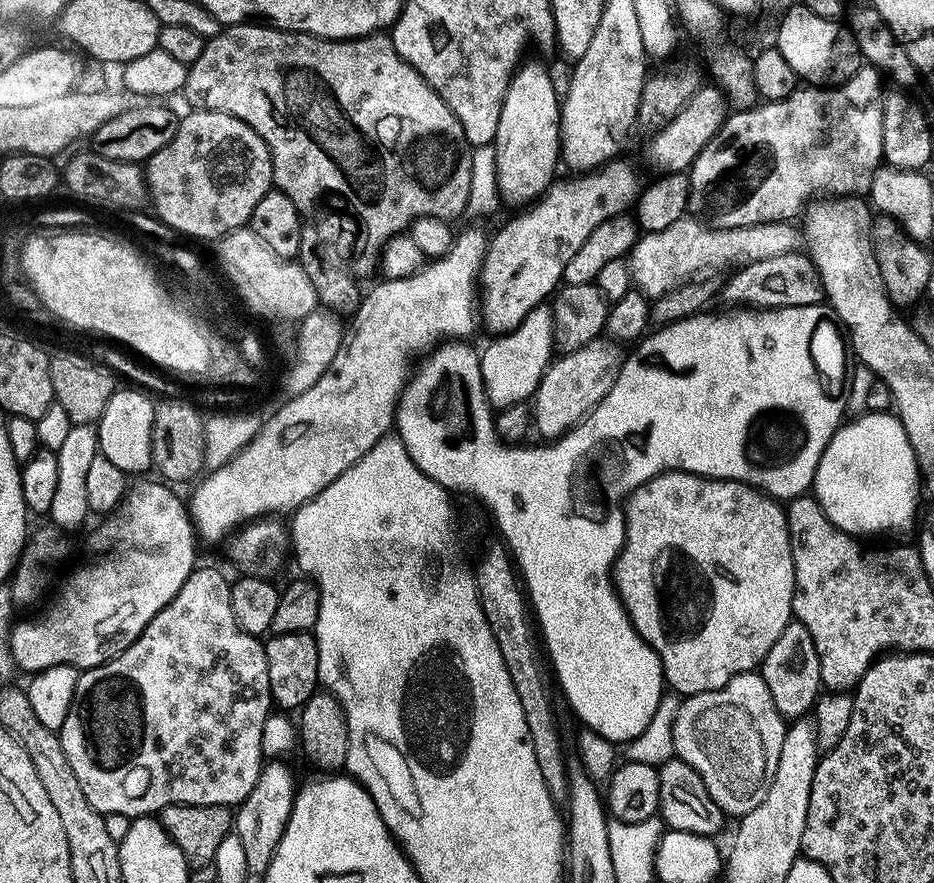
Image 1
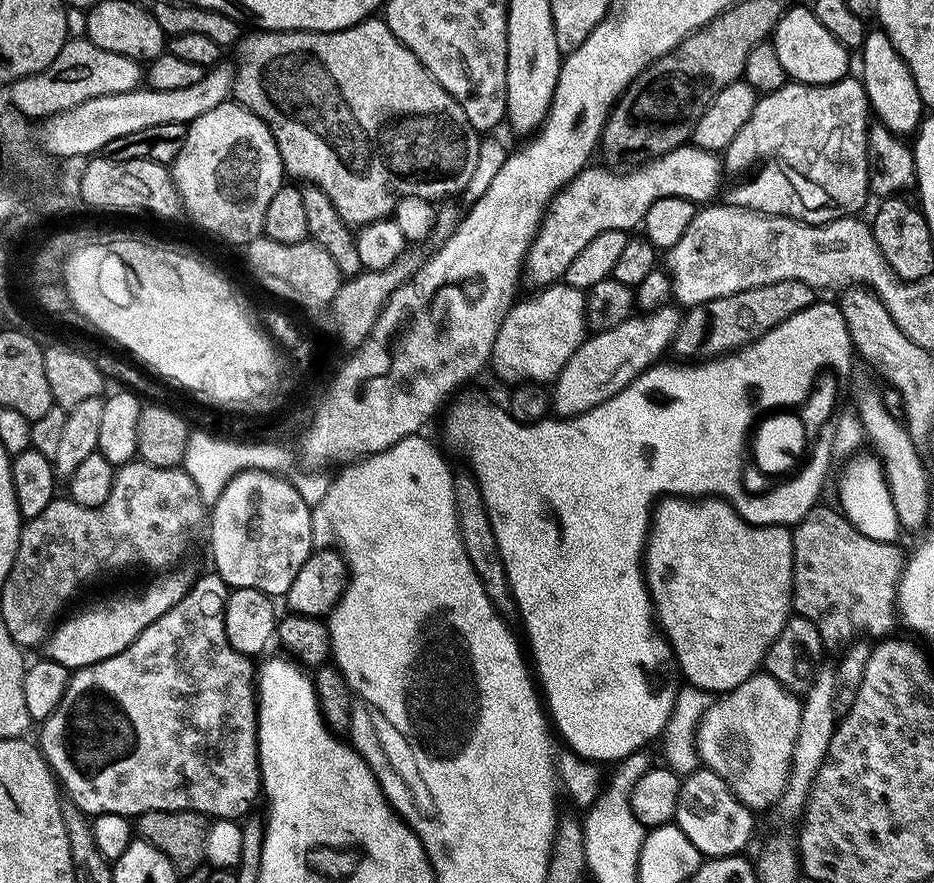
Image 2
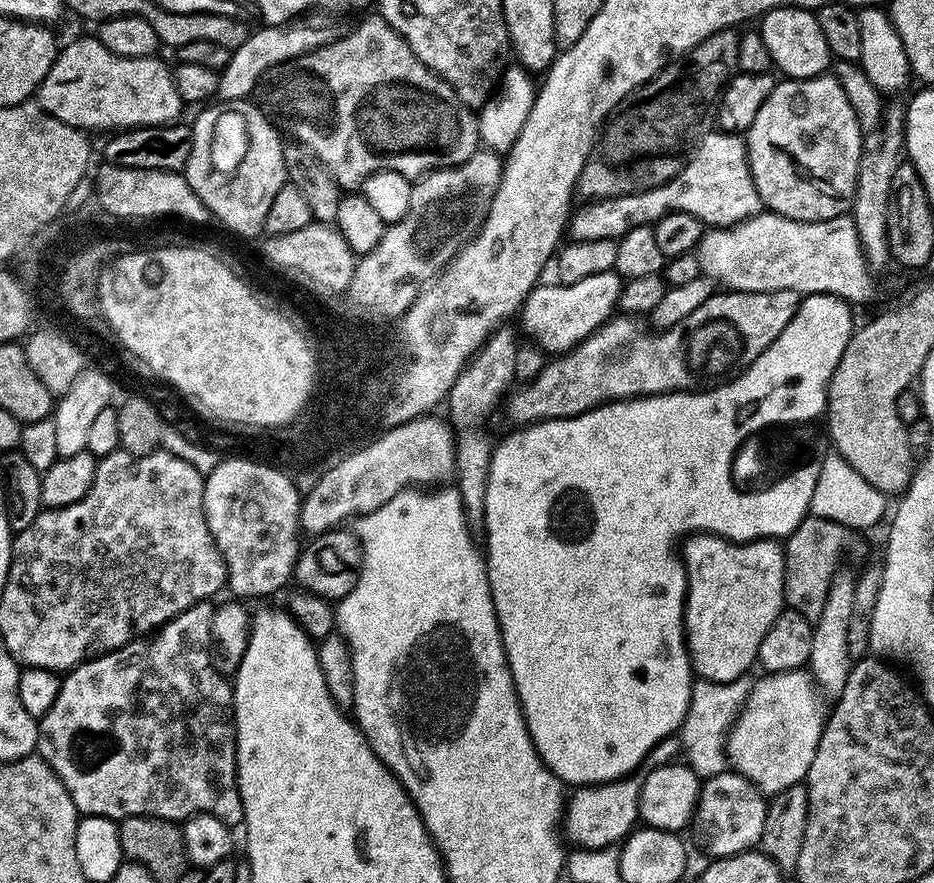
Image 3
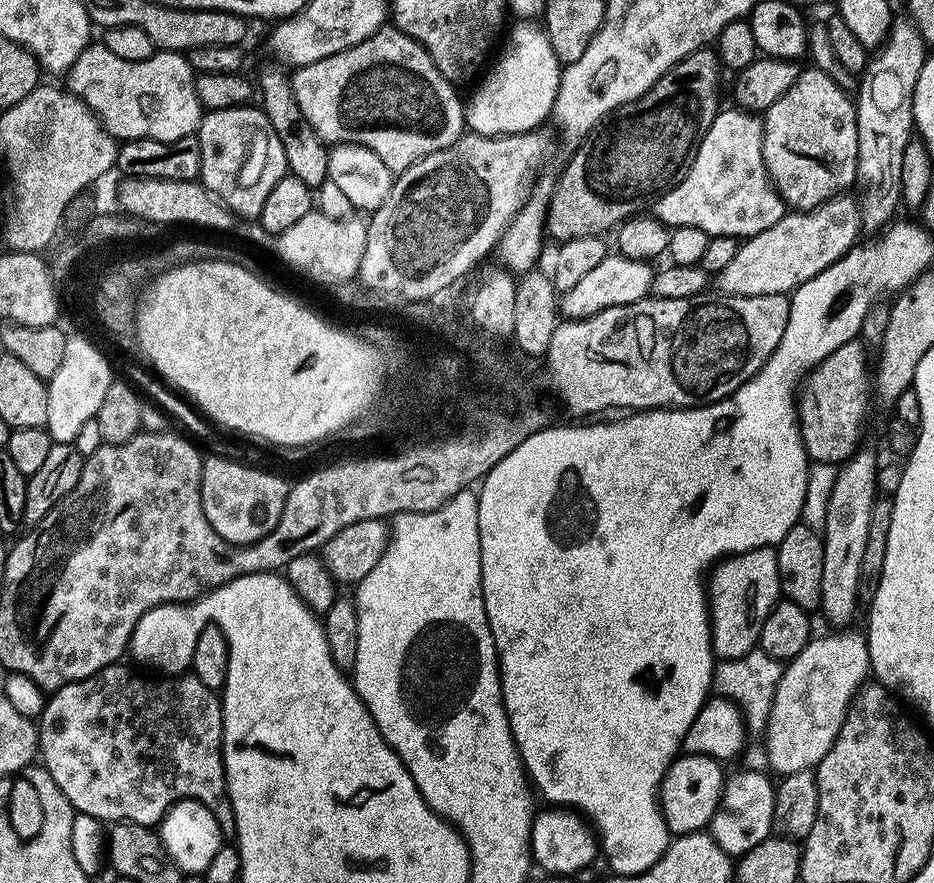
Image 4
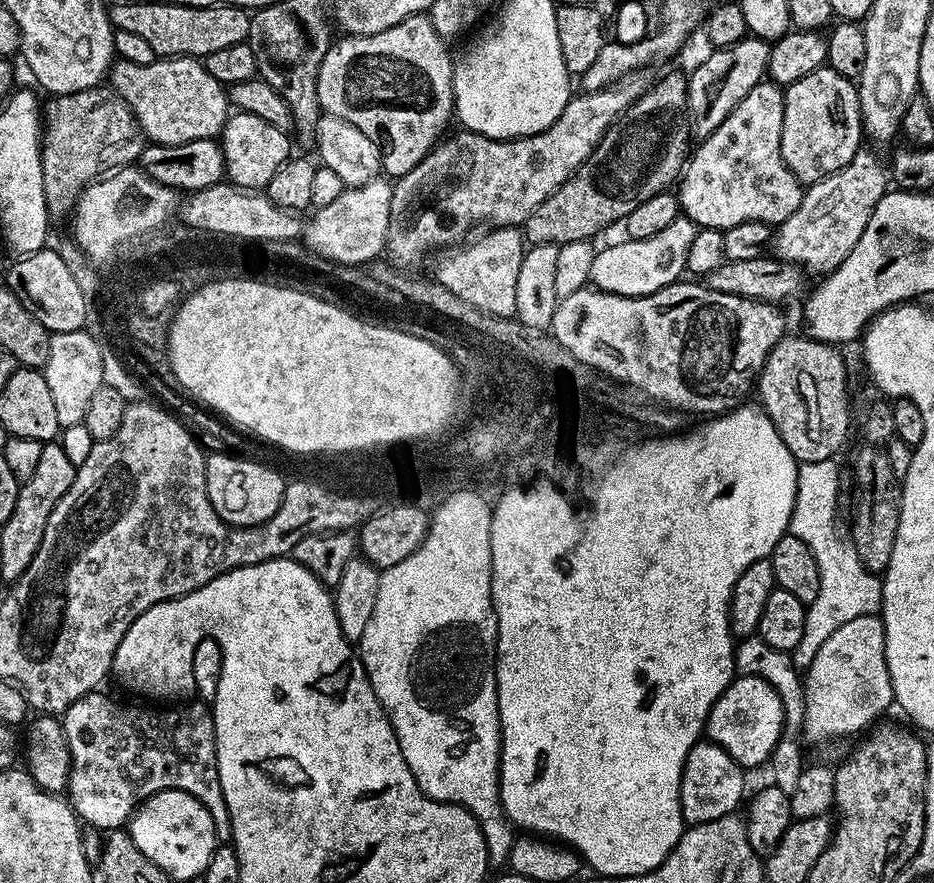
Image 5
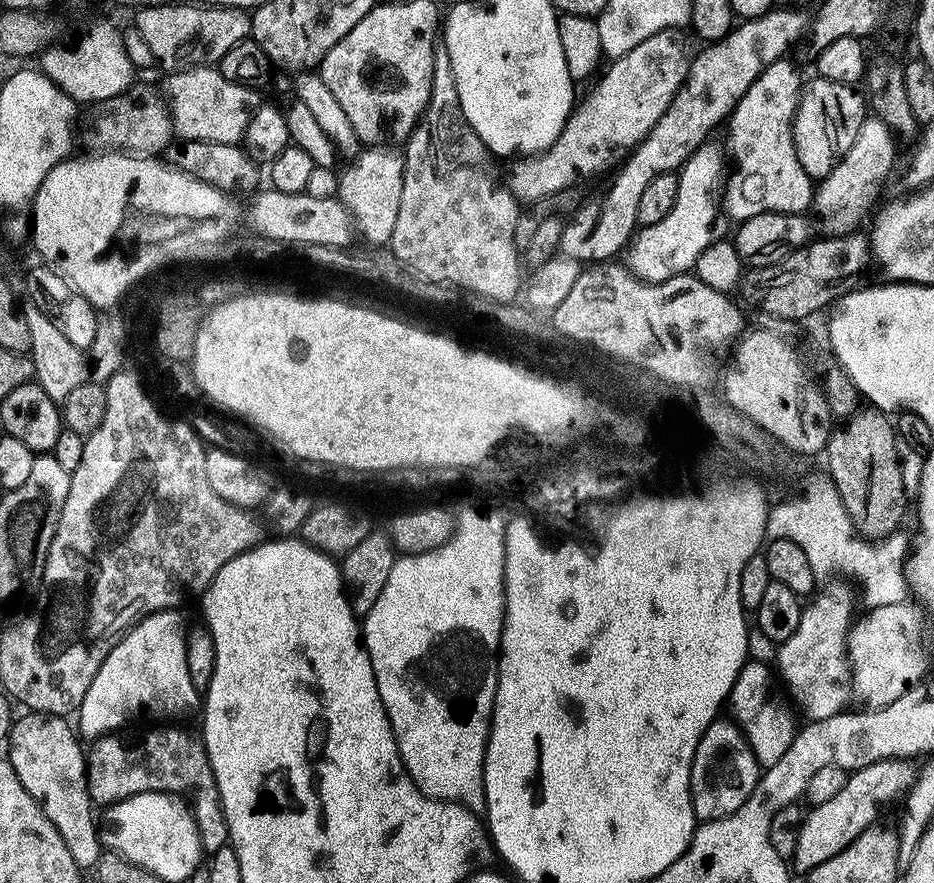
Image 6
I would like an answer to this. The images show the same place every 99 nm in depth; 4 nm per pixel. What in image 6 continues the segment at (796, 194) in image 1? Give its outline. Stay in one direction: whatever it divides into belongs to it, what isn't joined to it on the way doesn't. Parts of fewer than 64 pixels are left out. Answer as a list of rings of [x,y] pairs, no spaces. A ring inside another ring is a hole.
[[[812,78],[809,84],[807,81],[803,85],[792,123],[792,137],[798,162],[802,162],[802,170],[806,170],[808,176],[828,176],[832,167],[844,157],[846,150],[854,146],[854,138],[858,138],[858,126],[862,126],[866,115],[865,97],[863,100],[856,91],[851,84],[819,78]]]

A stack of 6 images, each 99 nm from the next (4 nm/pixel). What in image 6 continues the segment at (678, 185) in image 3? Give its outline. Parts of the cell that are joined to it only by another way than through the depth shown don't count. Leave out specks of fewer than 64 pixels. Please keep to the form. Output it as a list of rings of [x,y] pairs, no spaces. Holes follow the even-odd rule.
[[[785,58],[766,66],[726,120],[730,171],[722,184],[722,208],[728,211],[732,222],[767,212],[804,214],[813,207],[814,180],[802,170],[802,162],[798,162],[794,150],[792,123],[800,101],[802,79],[790,61]]]

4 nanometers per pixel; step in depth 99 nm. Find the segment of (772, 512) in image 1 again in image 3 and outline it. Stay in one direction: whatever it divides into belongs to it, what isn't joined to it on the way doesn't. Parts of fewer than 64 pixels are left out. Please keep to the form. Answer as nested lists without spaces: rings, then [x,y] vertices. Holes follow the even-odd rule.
[[[701,532],[693,534],[683,541],[682,559],[684,568],[688,572],[688,599],[684,606],[684,630],[688,641],[688,651],[692,657],[693,669],[703,679],[714,680],[718,683],[726,683],[730,680],[736,680],[743,677],[748,671],[747,668],[751,664],[757,663],[756,655],[758,654],[758,646],[762,646],[762,638],[766,638],[766,630],[770,630],[770,626],[774,626],[774,622],[780,617],[780,613],[785,611],[784,602],[784,550],[783,547],[775,539],[766,540],[750,540],[747,542],[733,542],[725,540],[722,536],[713,536],[710,532]]]

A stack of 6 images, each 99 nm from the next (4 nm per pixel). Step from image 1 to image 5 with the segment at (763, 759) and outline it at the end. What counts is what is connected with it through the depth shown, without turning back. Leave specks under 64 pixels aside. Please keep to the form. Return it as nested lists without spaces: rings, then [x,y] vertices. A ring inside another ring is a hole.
[[[879,615],[863,616],[846,622],[839,630],[834,630],[826,642],[814,654],[814,662],[803,677],[805,720],[803,739],[832,740],[835,736],[848,736],[851,732],[863,733],[875,716],[880,716],[889,707],[893,707],[892,683],[886,666],[884,653],[884,622]]]

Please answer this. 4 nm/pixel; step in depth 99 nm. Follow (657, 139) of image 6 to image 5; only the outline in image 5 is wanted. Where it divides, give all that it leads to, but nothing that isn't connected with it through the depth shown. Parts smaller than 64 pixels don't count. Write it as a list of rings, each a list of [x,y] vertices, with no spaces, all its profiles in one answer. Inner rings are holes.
[[[747,35],[734,46],[709,51],[709,56],[688,76],[688,106],[686,109],[690,128],[697,137],[714,134],[722,122],[754,90],[754,86],[765,79],[770,58],[769,41],[759,40],[757,36]]]

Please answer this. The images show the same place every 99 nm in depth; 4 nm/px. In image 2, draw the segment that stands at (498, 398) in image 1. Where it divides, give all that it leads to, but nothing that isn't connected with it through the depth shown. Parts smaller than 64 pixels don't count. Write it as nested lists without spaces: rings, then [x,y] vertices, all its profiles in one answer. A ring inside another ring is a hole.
[[[563,282],[549,284],[533,291],[529,300],[521,299],[513,303],[511,310],[506,314],[502,326],[498,330],[498,338],[494,338],[494,350],[490,361],[491,371],[496,371],[500,380],[505,380],[508,386],[515,386],[525,382],[547,385],[556,379],[570,356],[578,350],[586,339],[586,321],[584,318],[585,293],[579,288],[571,288]]]

